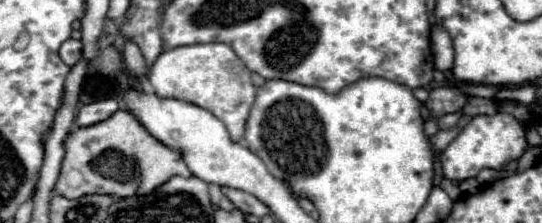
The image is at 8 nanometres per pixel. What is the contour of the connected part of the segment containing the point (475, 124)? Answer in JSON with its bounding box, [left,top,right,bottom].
[442,113,526,181]

